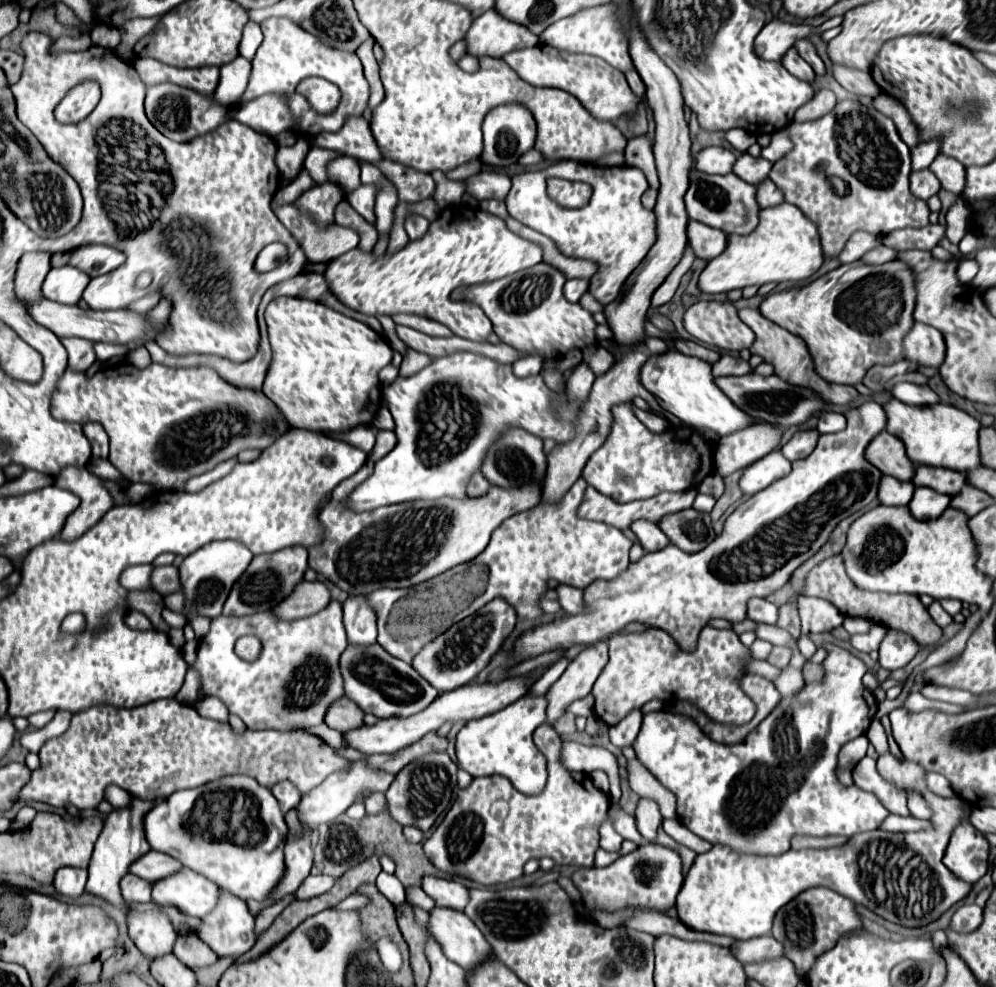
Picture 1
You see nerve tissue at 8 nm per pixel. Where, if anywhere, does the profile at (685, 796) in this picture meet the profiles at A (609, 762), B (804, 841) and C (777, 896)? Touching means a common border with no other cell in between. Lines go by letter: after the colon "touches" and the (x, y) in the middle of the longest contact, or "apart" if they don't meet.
A: apart
B: touches (816, 836)
C: touches (750, 854)

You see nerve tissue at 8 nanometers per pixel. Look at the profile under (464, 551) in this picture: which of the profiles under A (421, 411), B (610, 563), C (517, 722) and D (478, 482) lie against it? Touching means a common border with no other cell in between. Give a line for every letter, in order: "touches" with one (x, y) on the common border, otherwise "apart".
A: touches (395, 503)
B: touches (458, 564)
C: apart
D: touches (480, 496)

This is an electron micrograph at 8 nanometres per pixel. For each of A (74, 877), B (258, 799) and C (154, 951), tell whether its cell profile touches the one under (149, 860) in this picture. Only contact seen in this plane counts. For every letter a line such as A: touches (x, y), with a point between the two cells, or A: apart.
A: apart
B: touches (169, 854)
C: apart

